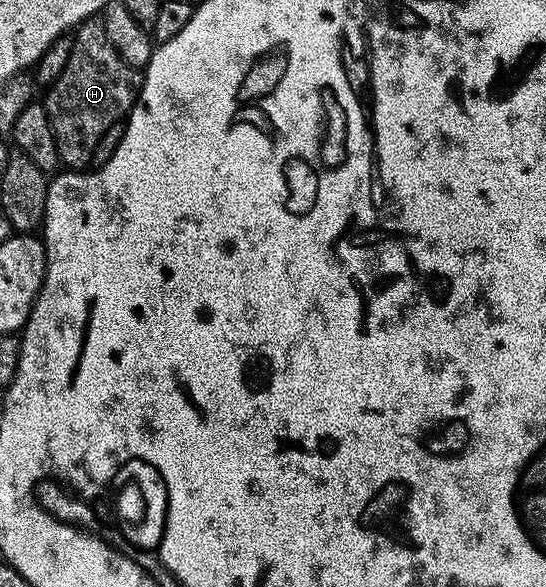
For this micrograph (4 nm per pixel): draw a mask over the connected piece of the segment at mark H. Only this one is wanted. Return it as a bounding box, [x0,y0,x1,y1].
[46,19,139,171]

